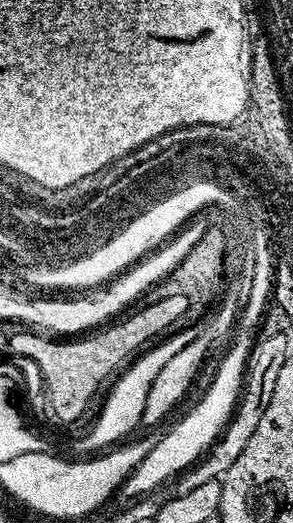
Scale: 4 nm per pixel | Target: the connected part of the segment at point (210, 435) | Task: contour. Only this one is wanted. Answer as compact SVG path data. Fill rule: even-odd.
M232 348L222 360L222 365L218 370L215 369L209 384L200 394L200 400L194 409L190 410L177 426L167 429L160 437L157 448L168 448L168 452L157 452L156 449L150 450L152 460L148 460L148 464L142 462L132 472L127 480L119 485L120 496L124 500L128 500L131 496L140 496L143 492L152 492L159 489L156 483L159 480L164 484L164 472L168 472L168 477L173 479L187 471L200 457L209 450L209 448L219 439L219 435L224 431L225 425L230 421L235 407L239 403L238 380L236 384L236 375L241 375L242 366L247 365L249 353L247 349Z

